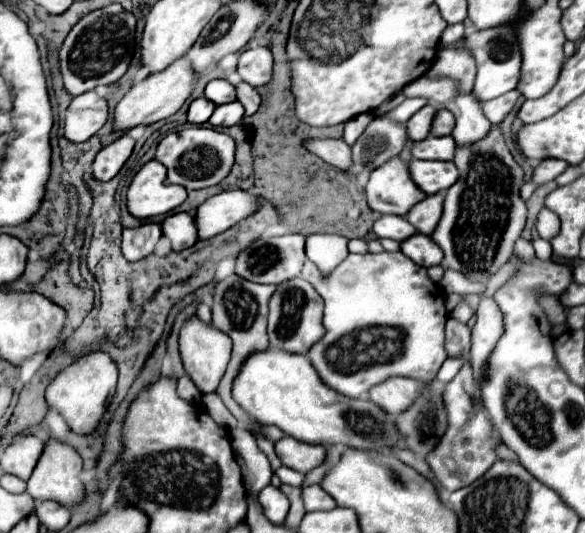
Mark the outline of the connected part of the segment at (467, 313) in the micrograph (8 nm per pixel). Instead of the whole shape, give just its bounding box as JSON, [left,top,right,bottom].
[451,301,475,323]

